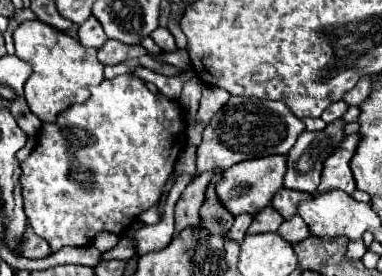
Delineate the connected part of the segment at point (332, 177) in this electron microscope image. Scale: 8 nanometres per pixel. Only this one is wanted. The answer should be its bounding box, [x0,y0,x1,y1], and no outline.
[320,135,358,195]

